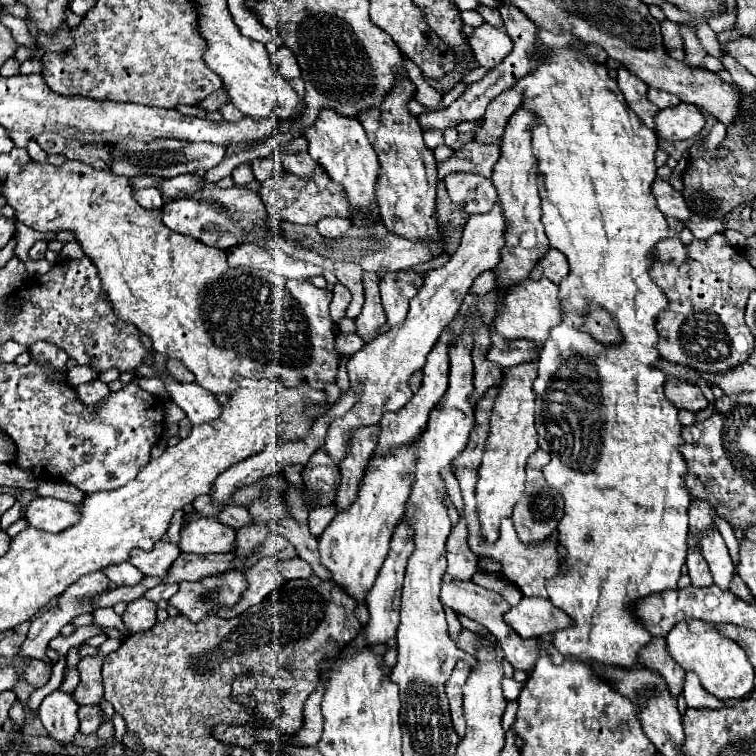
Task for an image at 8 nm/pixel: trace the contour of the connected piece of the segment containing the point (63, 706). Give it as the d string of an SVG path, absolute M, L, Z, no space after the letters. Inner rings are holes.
M55 691L43 699L39 707L39 719L51 739L61 745L73 743L73 737L79 731L77 709L79 705L73 701L73 697L63 691Z

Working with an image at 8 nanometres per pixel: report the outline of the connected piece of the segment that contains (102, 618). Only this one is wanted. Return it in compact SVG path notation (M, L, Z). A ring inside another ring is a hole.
M111 607L101 609L101 611L93 611L93 625L95 627L115 627L124 635L127 634L125 623L123 623L119 615L115 615L115 611Z

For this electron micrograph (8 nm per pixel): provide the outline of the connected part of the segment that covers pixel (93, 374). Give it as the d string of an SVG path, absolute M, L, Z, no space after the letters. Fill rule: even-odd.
M75 365L69 373L67 373L67 381L73 385L73 387L77 387L77 385L81 385L81 383L89 383L89 381L93 381L93 379L97 379L99 375L97 375L97 371L95 369L89 369L89 367L85 367L85 365Z

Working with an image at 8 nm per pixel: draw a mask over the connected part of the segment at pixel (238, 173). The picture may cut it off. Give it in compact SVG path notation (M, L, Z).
M239 165L239 167L233 171L233 179L235 179L235 185L247 185L247 183L251 183L255 177L253 177L249 165Z

